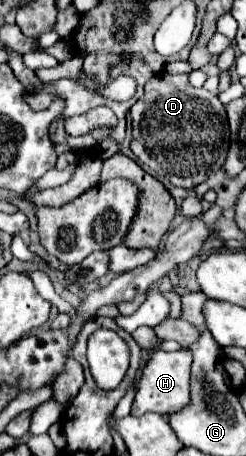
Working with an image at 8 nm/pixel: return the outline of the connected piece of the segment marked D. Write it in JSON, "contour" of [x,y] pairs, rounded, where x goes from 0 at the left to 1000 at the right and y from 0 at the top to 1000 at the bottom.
{"contour":[[[646,162],[589,189],[589,206],[533,232],[541,311],[533,329],[557,351],[606,364],[646,386],[671,386],[703,408],[793,412],[850,382],[882,377],[931,329],[923,250],[882,206],[801,197],[768,184],[768,162]]]}

